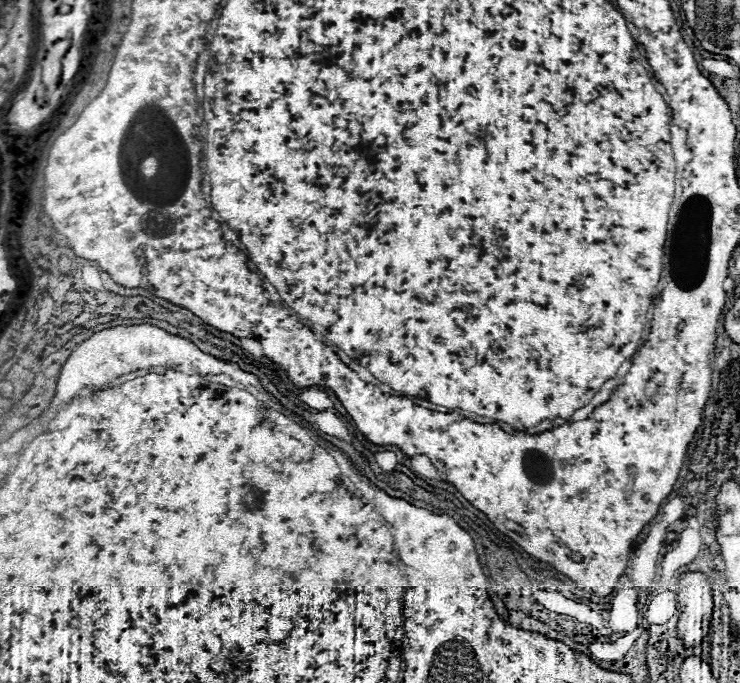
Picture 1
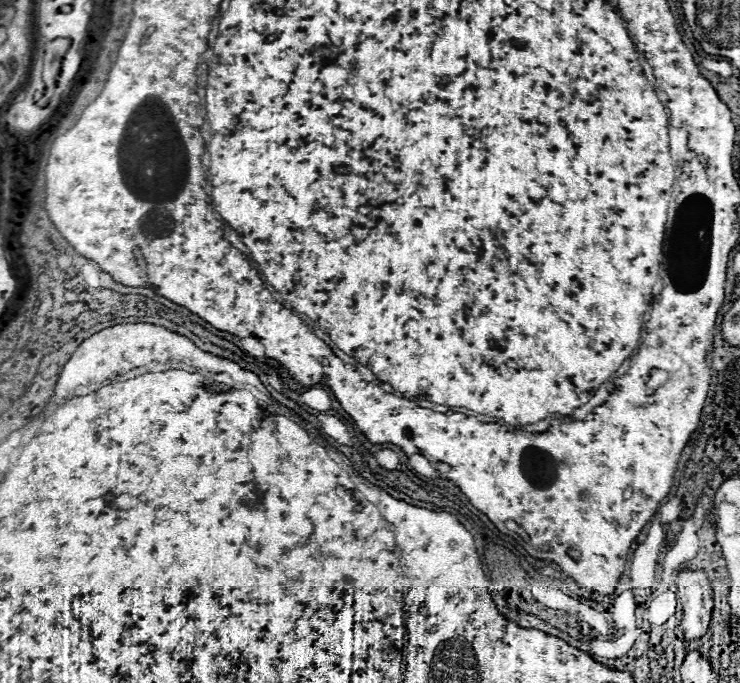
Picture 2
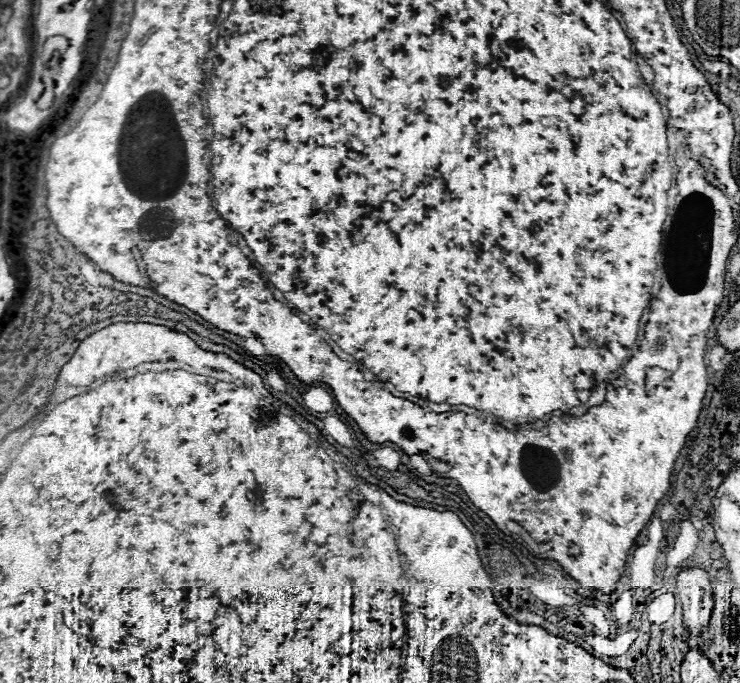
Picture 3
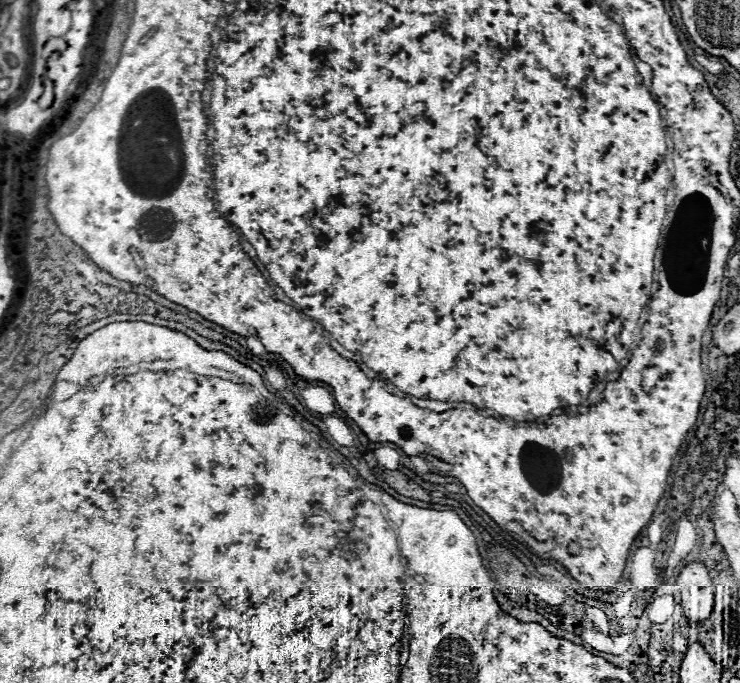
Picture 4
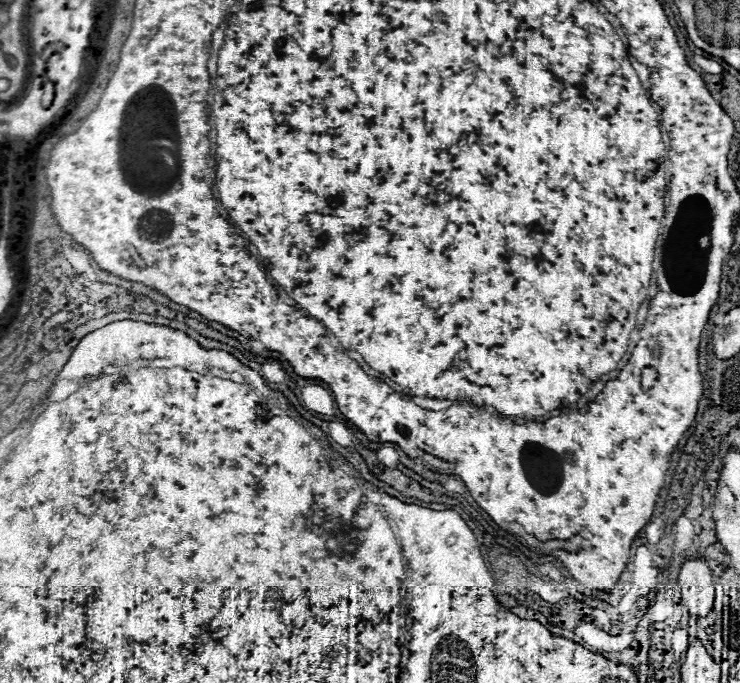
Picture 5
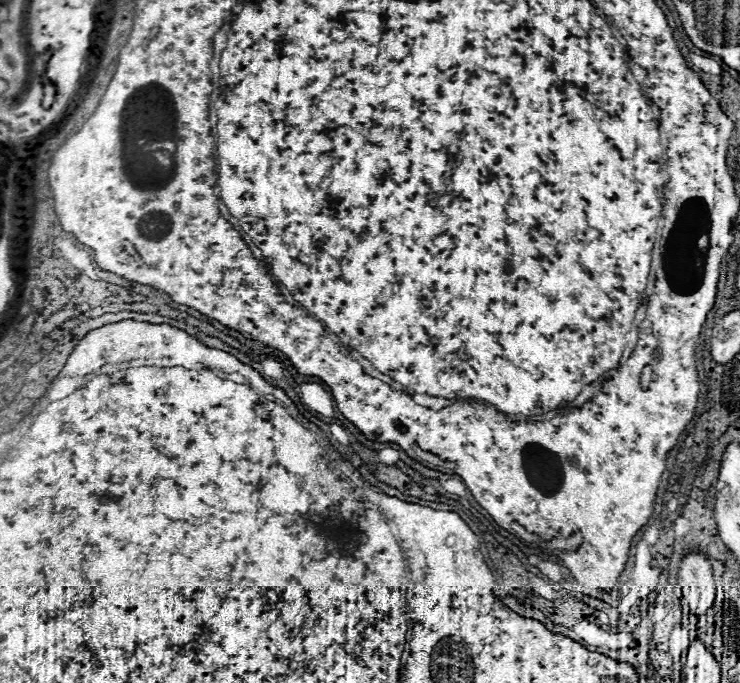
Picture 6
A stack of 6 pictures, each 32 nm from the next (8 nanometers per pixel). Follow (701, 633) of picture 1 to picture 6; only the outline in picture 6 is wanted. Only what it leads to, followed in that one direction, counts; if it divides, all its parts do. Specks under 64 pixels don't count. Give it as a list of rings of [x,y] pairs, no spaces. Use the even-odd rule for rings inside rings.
[[[694,550],[684,556],[678,570],[678,584],[682,596],[688,600],[692,614],[702,616],[708,612],[708,608],[712,608],[714,602],[712,566],[702,552]]]

